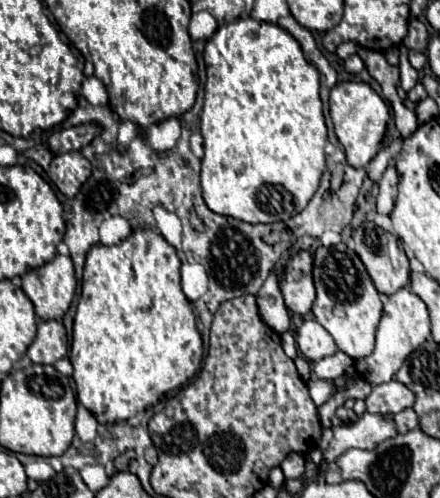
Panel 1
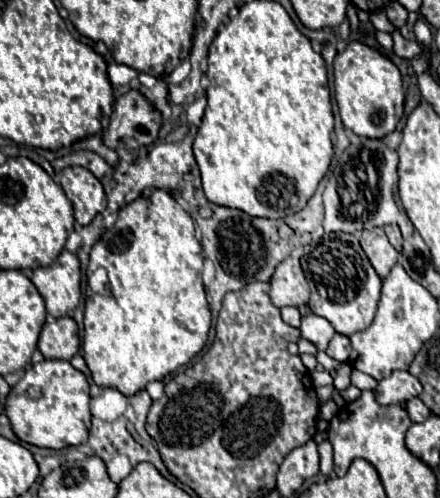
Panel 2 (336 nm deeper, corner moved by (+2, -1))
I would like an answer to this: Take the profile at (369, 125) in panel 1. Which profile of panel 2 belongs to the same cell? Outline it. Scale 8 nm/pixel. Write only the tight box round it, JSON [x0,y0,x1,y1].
[334,40,404,138]

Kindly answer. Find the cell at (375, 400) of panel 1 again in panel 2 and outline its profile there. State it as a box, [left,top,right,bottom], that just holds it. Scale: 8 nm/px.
[376,370,422,404]

